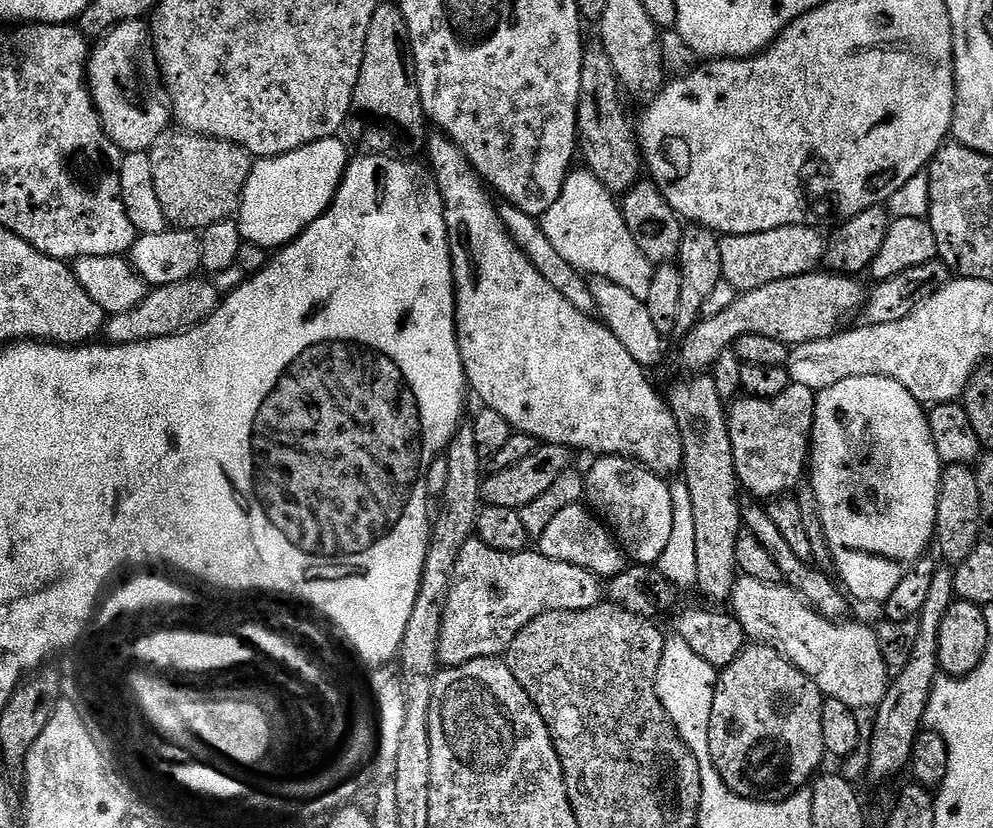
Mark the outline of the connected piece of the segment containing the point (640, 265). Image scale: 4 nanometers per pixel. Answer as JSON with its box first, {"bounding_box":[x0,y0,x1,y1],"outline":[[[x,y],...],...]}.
{"bounding_box":[556,170,654,301],"outline":[[[573,170],[568,173],[556,202],[557,209],[568,208],[564,212],[564,237],[558,240],[560,253],[578,271],[589,277],[606,278],[622,286],[622,290],[630,290],[634,298],[647,301],[654,265],[642,250],[638,250],[638,242],[634,242],[624,221],[621,205],[612,200],[615,200],[613,193],[605,184],[598,182],[593,172]]]}

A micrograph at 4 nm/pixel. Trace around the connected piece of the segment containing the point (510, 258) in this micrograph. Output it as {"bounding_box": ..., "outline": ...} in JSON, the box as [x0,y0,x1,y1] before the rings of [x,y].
{"bounding_box":[427,134,684,477],"outline":[[[443,134],[435,135],[428,140],[429,162],[427,161],[427,163],[430,165],[432,175],[436,178],[437,186],[440,187],[440,193],[444,199],[444,214],[448,217],[449,225],[456,227],[457,224],[464,231],[464,236],[468,239],[468,256],[472,259],[473,266],[476,267],[476,292],[470,293],[469,296],[461,295],[456,305],[456,341],[460,347],[460,357],[464,363],[464,375],[471,391],[473,388],[480,395],[481,405],[484,408],[493,408],[502,418],[508,420],[515,431],[530,434],[538,442],[560,444],[569,450],[581,448],[584,452],[593,452],[591,455],[596,458],[601,456],[626,456],[628,459],[636,461],[637,464],[643,464],[644,467],[650,469],[651,472],[655,472],[658,476],[675,477],[684,467],[682,434],[667,399],[663,395],[660,397],[659,390],[648,381],[649,373],[638,362],[634,362],[634,358],[630,358],[626,346],[622,346],[622,342],[618,342],[618,338],[614,338],[611,330],[595,315],[570,306],[570,302],[566,302],[566,298],[562,298],[562,294],[558,294],[558,290],[554,290],[554,286],[550,286],[550,282],[546,282],[546,278],[542,278],[542,274],[538,274],[538,270],[534,270],[534,266],[526,258],[526,254],[522,254],[522,250],[518,250],[514,238],[502,222],[497,201],[492,201],[494,199],[493,193],[481,180],[480,175],[468,161],[464,151],[453,140],[449,140],[447,136]]]}

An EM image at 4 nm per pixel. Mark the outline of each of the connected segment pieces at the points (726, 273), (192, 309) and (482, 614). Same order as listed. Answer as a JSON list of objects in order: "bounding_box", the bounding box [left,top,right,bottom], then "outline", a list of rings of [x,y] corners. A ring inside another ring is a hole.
[{"bounding_box":[721,224,826,293],"outline":[[[806,224],[778,226],[758,234],[725,236],[721,239],[722,280],[737,293],[749,292],[758,286],[778,282],[782,278],[794,278],[817,271],[826,256],[826,236],[821,229]]]},{"bounding_box":[106,278,221,344],"outline":[[[201,278],[179,281],[176,284],[153,287],[134,310],[112,316],[106,324],[106,336],[113,344],[133,344],[143,340],[153,340],[163,336],[178,336],[204,319],[220,305],[221,293],[216,293],[212,284]]]},{"bounding_box":[446,538,606,628],"outline":[[[478,538],[471,539],[463,541],[465,545],[464,556],[460,557],[460,565],[455,578],[455,586],[458,588],[455,587],[454,592],[451,592],[446,599],[449,602],[458,602],[456,604],[458,618],[462,618],[462,620],[464,620],[464,616],[478,618],[478,628],[486,628],[486,626],[490,626],[490,622],[498,624],[498,628],[500,628],[500,624],[502,624],[502,620],[500,620],[500,592],[506,592],[506,596],[502,596],[502,600],[506,600],[506,606],[510,604],[508,608],[522,608],[524,612],[534,610],[537,614],[538,610],[543,612],[577,612],[592,608],[605,599],[606,588],[601,577],[595,576],[590,570],[582,570],[582,566],[574,566],[570,562],[558,562],[552,558],[546,558],[539,550],[518,552],[518,562],[510,562],[510,552],[499,552],[486,546],[486,542],[482,542]]]}]

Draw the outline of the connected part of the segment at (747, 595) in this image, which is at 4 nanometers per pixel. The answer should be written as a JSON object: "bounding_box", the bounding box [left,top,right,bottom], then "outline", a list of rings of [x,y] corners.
{"bounding_box":[730,575,890,710],"outline":[[[741,575],[736,581],[730,599],[731,611],[740,620],[748,638],[761,644],[768,644],[777,652],[782,653],[792,665],[802,670],[818,686],[825,697],[838,702],[846,702],[854,710],[860,708],[875,709],[884,700],[890,683],[890,673],[884,655],[880,638],[875,627],[867,628],[864,624],[848,624],[828,620],[818,613],[795,591],[784,582],[771,584],[758,582],[758,578]]]}

